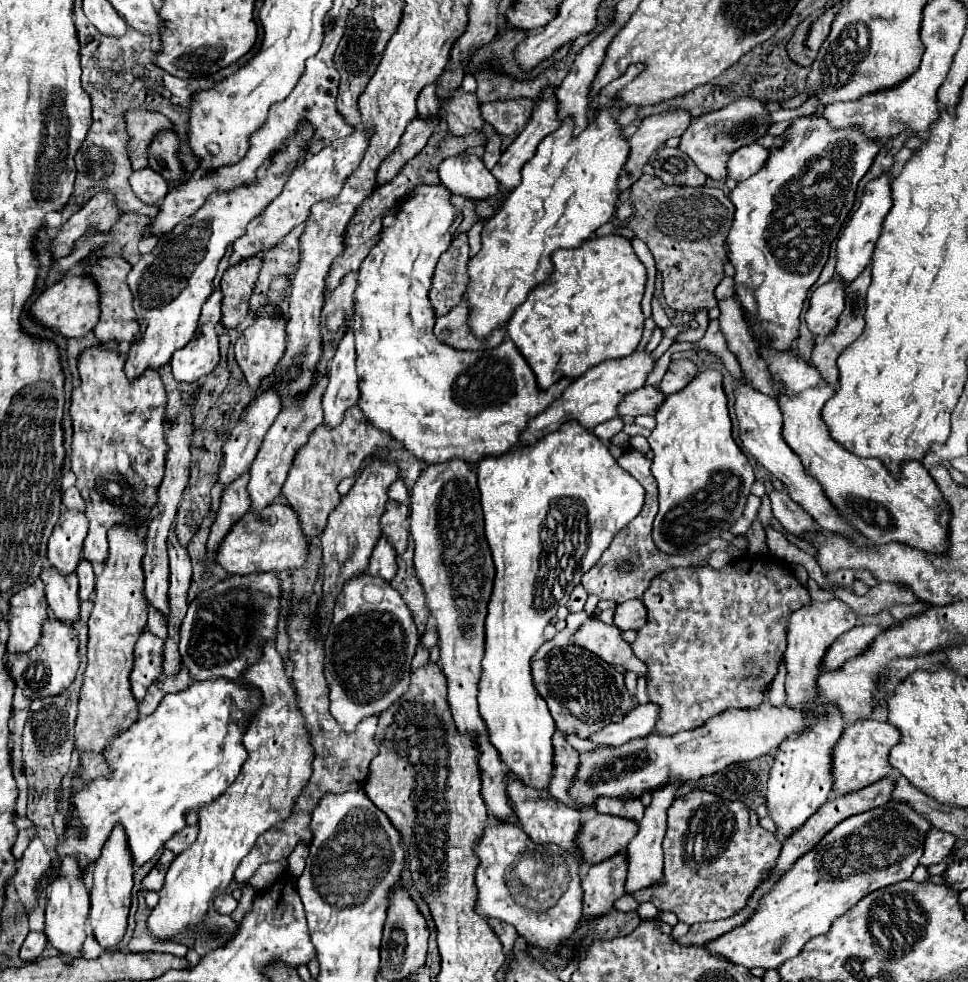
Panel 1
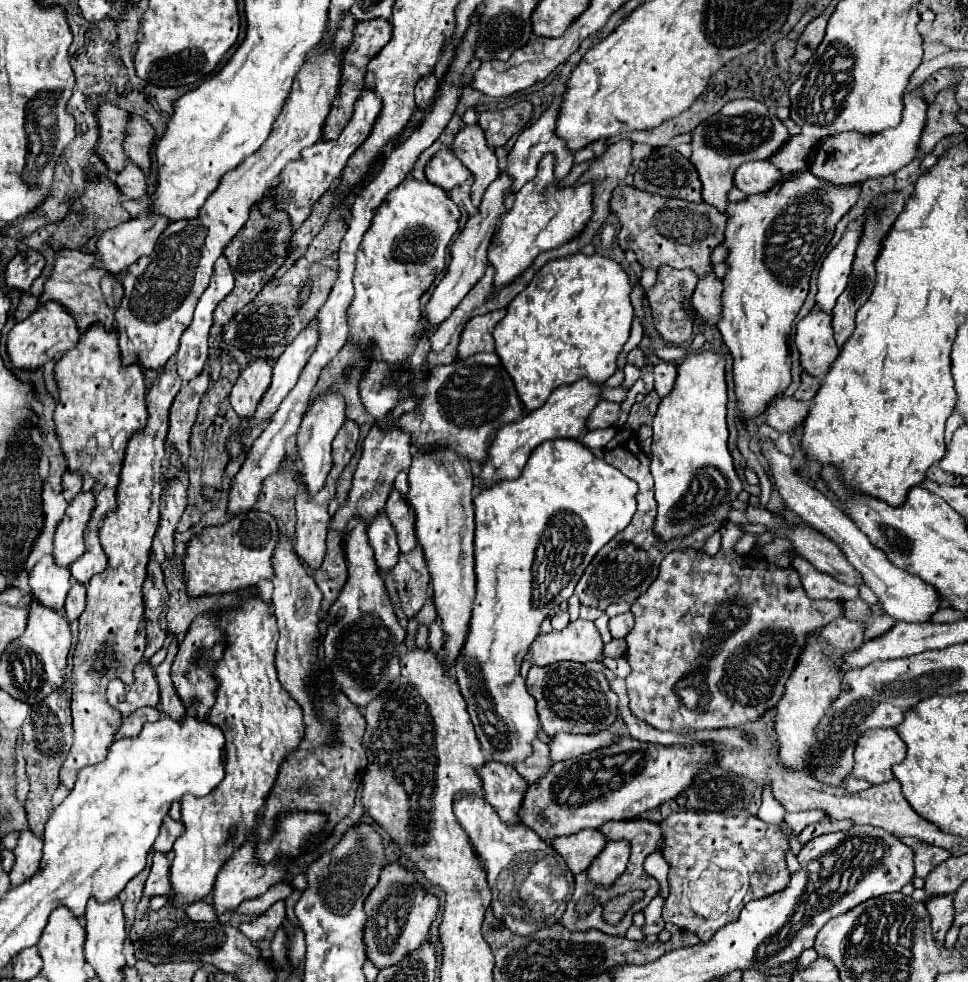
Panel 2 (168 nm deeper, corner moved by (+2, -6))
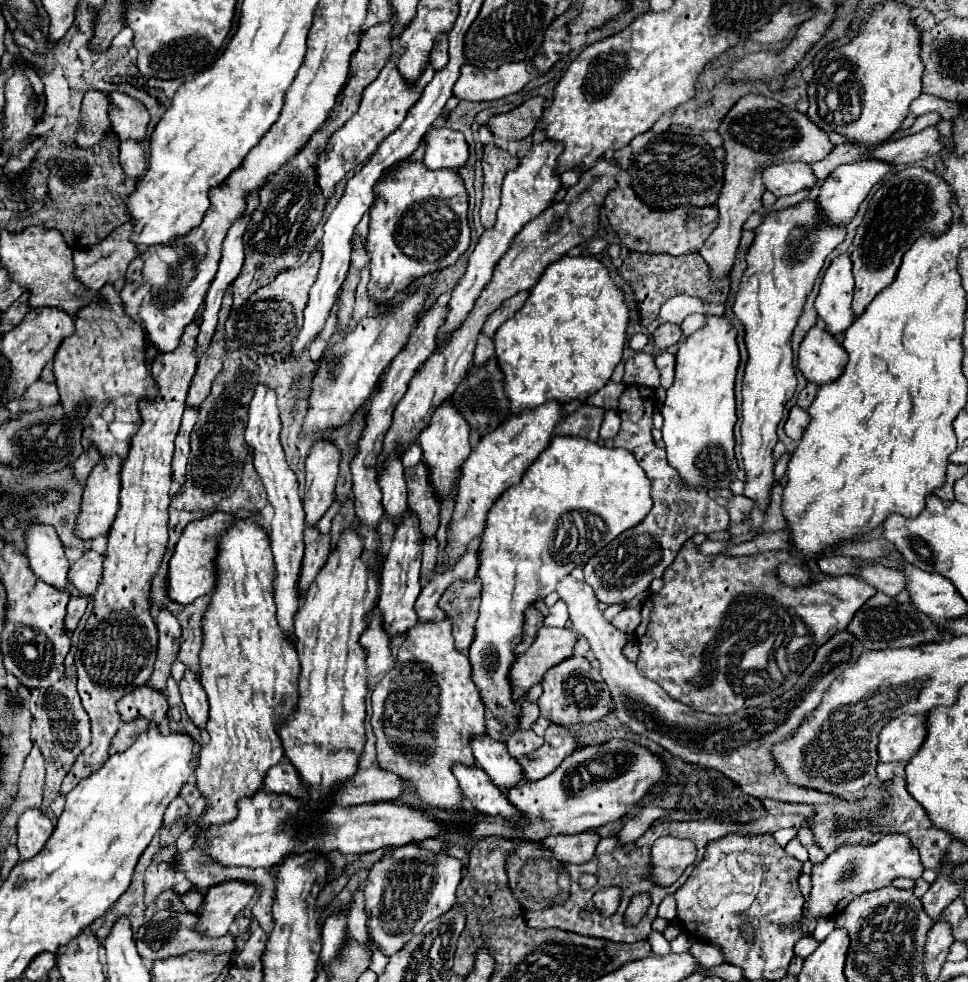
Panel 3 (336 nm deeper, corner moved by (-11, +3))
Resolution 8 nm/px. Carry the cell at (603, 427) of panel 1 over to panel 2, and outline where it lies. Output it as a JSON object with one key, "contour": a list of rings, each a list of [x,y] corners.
{"contour":[[[606,427],[606,429],[596,429],[596,431],[590,431],[582,437],[582,443],[588,447],[588,449],[596,449],[596,447],[606,447],[606,443],[614,437],[616,429],[614,427]]]}

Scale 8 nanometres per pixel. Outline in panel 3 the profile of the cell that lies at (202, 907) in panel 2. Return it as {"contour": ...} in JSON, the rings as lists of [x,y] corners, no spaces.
{"contour":[[[187,892],[183,894],[183,904],[187,906],[189,912],[201,912],[203,910],[203,904],[205,904],[205,894],[203,892]]]}

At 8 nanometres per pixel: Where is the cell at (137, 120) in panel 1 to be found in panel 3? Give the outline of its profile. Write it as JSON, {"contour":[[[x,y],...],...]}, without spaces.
{"contour":[[[89,90],[85,94],[85,104],[81,112],[83,120],[83,130],[77,136],[77,144],[81,148],[91,148],[99,144],[101,140],[109,138],[111,132],[111,120],[109,120],[109,110],[111,110],[111,98],[107,92],[99,90]]]}

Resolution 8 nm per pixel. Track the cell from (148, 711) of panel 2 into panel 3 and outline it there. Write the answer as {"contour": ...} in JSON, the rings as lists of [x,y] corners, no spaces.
{"contour":[[[139,718],[139,720],[123,722],[121,728],[119,728],[119,732],[115,734],[115,738],[113,738],[113,742],[111,742],[111,754],[127,750],[127,748],[133,744],[133,740],[137,738],[137,734],[145,732],[151,724],[153,724],[153,722],[147,720],[147,718]]]}

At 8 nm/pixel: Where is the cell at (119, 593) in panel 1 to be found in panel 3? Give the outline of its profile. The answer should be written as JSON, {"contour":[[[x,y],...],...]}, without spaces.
{"contour":[[[197,316],[197,320],[193,320],[193,324],[189,324],[189,328],[185,328],[185,336],[181,336],[179,346],[173,352],[167,352],[167,354],[159,352],[151,364],[151,374],[159,386],[159,392],[153,402],[145,402],[145,400],[141,402],[143,424],[137,430],[137,434],[131,438],[131,450],[121,468],[121,506],[119,506],[117,518],[109,530],[103,578],[95,592],[93,612],[79,636],[77,652],[75,652],[75,666],[77,666],[77,674],[79,674],[77,688],[79,688],[79,696],[83,700],[83,708],[91,718],[91,744],[77,756],[73,768],[69,770],[69,774],[63,780],[61,794],[67,794],[69,790],[73,790],[77,786],[77,782],[87,776],[87,772],[95,772],[97,768],[101,768],[107,762],[111,740],[123,722],[115,708],[115,702],[121,696],[125,696],[127,692],[131,692],[135,686],[139,686],[137,684],[139,682],[139,664],[155,662],[157,626],[151,618],[149,594],[151,594],[151,580],[161,564],[161,558],[167,550],[167,540],[169,540],[167,522],[169,522],[169,502],[171,502],[171,496],[169,496],[169,492],[171,492],[171,458],[173,458],[173,450],[175,450],[175,436],[179,432],[179,422],[181,422],[181,416],[185,410],[187,390],[189,390],[189,384],[197,370],[197,356],[193,356],[193,344],[197,338],[199,318],[201,316]]]}

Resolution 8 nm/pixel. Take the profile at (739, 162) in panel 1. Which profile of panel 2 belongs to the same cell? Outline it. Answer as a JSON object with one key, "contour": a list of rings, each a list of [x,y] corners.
{"contour":[[[748,161],[734,175],[736,187],[740,191],[744,191],[746,195],[766,193],[768,189],[772,189],[782,179],[784,179],[784,175],[770,161]]]}

